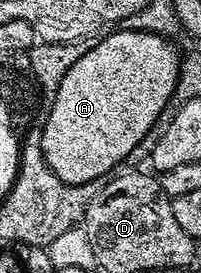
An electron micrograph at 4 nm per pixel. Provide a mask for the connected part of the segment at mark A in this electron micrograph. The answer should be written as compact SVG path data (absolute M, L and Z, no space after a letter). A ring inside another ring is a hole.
M112 30L92 42L88 52L78 58L73 69L69 69L61 78L52 112L45 121L41 149L49 169L57 173L62 183L81 186L110 176L116 170L114 167L126 161L129 153L133 152L133 145L137 145L137 141L141 141L145 133L153 129L154 123L161 117L161 111L174 95L181 64L178 56L175 57L174 45L151 31L123 30Z

